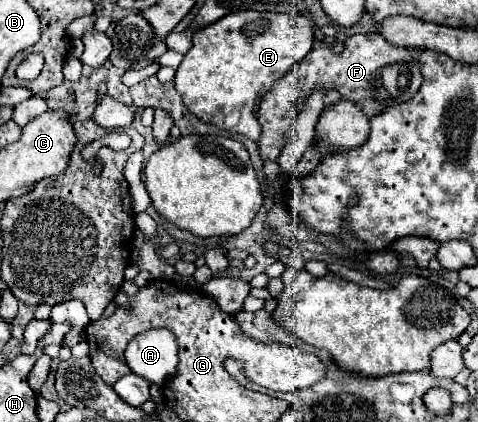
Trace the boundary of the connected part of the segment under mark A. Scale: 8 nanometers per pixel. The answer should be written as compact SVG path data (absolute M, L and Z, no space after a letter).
M148 329L136 335L126 347L126 363L140 377L150 383L164 385L178 365L178 341L172 331Z

